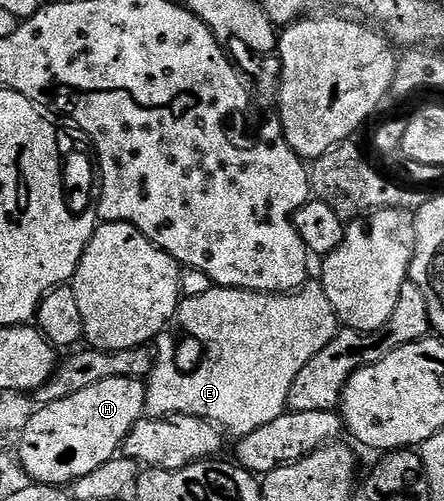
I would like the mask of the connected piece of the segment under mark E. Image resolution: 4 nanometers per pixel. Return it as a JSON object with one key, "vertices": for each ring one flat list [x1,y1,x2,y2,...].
{"vertices":[[309,281,297,291,286,295,268,295,264,291,243,291,237,287,213,286,202,297,181,298,175,322,204,350,204,360,189,375,183,375,176,364,176,347,172,343,157,342,154,347,152,373,146,380,148,396,145,412,153,419,167,419,169,415,193,415,215,423,233,436,254,433,262,425,270,425,288,411,290,385,310,361,326,345,330,345,338,330,334,305,330,305,319,282]]}

